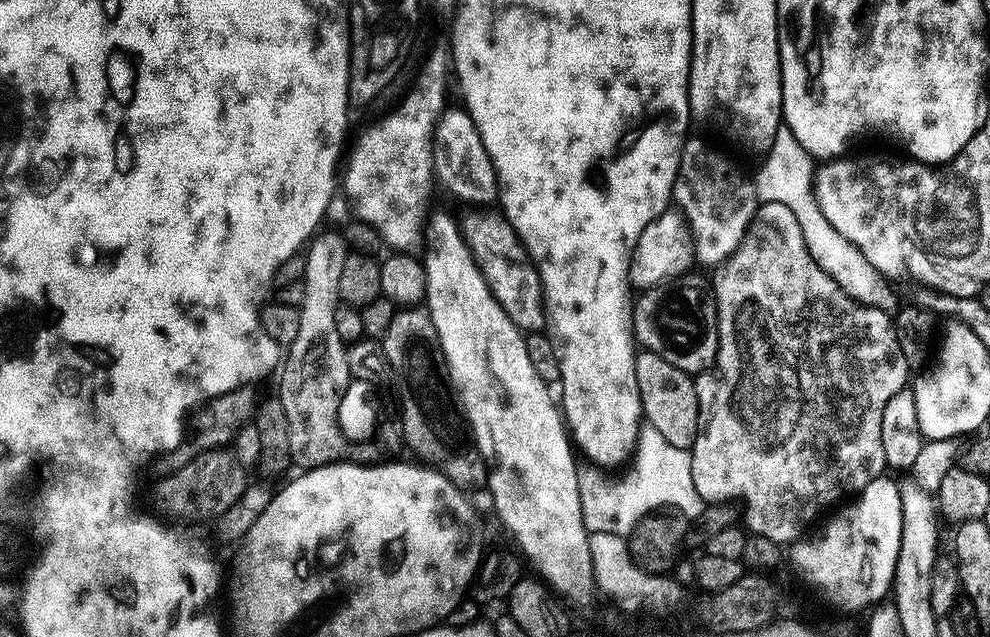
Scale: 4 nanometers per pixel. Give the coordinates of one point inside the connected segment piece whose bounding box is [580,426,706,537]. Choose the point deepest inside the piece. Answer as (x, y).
(662, 474)

